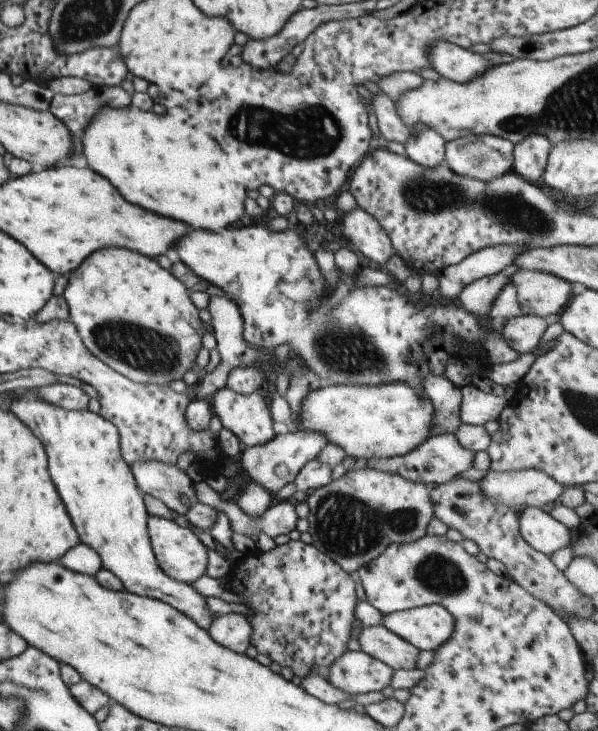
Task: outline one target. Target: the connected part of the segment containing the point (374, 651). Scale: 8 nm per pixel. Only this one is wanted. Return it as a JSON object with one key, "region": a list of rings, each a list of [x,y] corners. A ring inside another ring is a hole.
{"region":[[[383,625],[359,627],[353,632],[361,651],[380,660],[392,670],[413,670],[419,651]]]}

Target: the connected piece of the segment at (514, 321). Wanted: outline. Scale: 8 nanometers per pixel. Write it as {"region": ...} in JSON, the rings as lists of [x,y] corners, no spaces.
{"region":[[[513,317],[504,323],[501,336],[518,355],[531,354],[538,345],[550,319],[541,317]]]}

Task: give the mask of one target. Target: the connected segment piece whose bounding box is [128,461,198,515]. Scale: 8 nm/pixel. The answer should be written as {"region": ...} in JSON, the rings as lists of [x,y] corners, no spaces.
{"region":[[[139,461],[128,466],[138,489],[163,501],[169,510],[185,515],[197,503],[193,482],[176,465],[157,461]]]}

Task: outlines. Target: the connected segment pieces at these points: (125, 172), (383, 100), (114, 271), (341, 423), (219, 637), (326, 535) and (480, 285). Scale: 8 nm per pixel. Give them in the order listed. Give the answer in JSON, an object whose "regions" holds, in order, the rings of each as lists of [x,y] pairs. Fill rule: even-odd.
{"regions":[[[[101,107],[79,138],[86,166],[104,176],[131,204],[215,232],[243,214],[246,188],[227,166],[223,150],[207,134],[197,138],[183,132],[181,122],[169,116],[141,108]]],[[[383,92],[371,93],[371,98],[378,132],[385,140],[395,141],[403,145],[411,132],[399,120],[392,100]]],[[[103,248],[89,254],[83,264],[69,276],[61,296],[68,306],[68,320],[79,333],[83,344],[110,369],[144,385],[165,385],[195,366],[195,354],[208,326],[197,315],[186,286],[163,270],[153,258],[123,248]]],[[[403,383],[379,386],[321,385],[303,395],[299,414],[292,418],[299,431],[322,435],[329,444],[341,448],[346,456],[386,459],[403,456],[429,439],[431,403]]],[[[227,613],[215,618],[207,628],[207,634],[223,648],[243,654],[249,646],[251,627],[246,615],[241,613]]],[[[369,467],[347,471],[338,480],[329,481],[324,487],[307,493],[308,531],[313,546],[326,554],[349,574],[361,565],[374,561],[389,545],[409,544],[426,535],[426,528],[433,516],[431,490],[435,486],[412,483],[399,475],[376,471]]],[[[509,264],[507,268],[497,272],[497,274],[482,276],[467,283],[461,288],[457,296],[463,309],[475,314],[481,320],[481,326],[487,326],[487,318],[485,316],[487,316],[487,310],[489,310],[493,298],[497,296],[497,293],[511,274],[518,270],[513,264]]]]}

